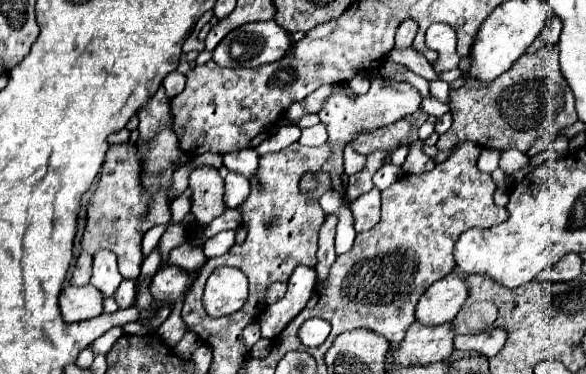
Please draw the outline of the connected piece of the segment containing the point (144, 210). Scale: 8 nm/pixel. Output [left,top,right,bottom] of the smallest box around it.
[83,143,171,279]

